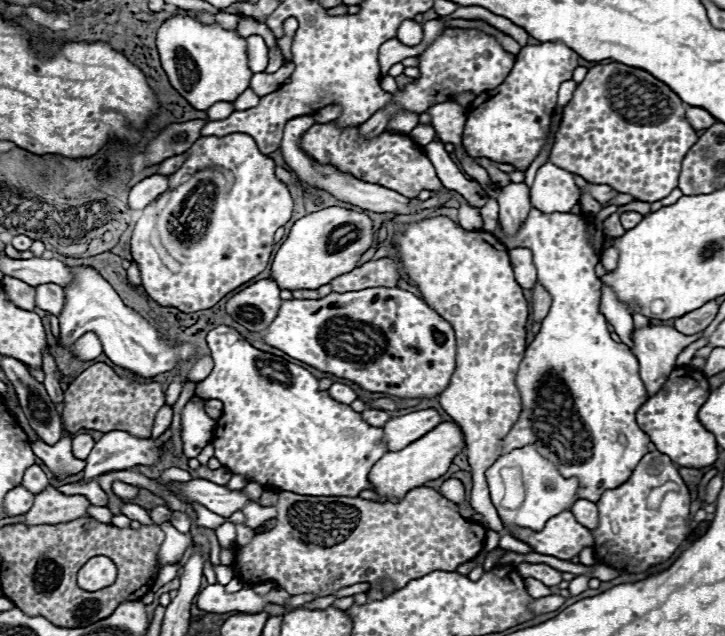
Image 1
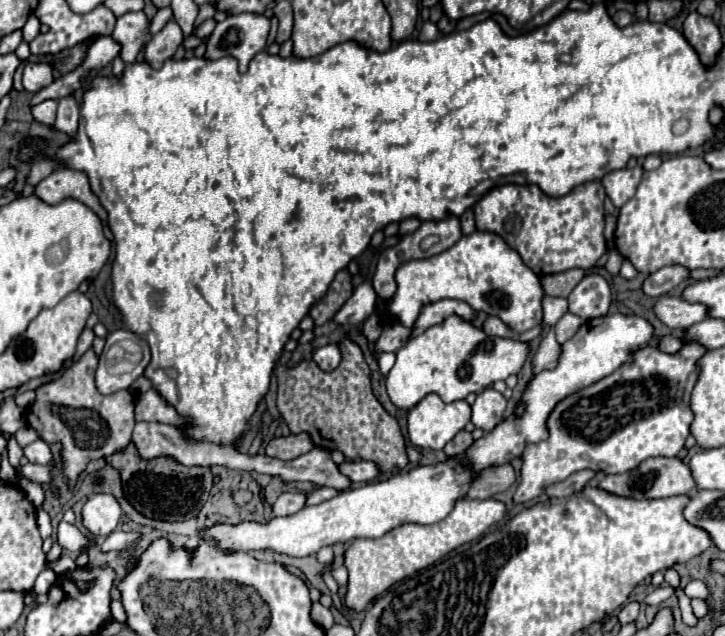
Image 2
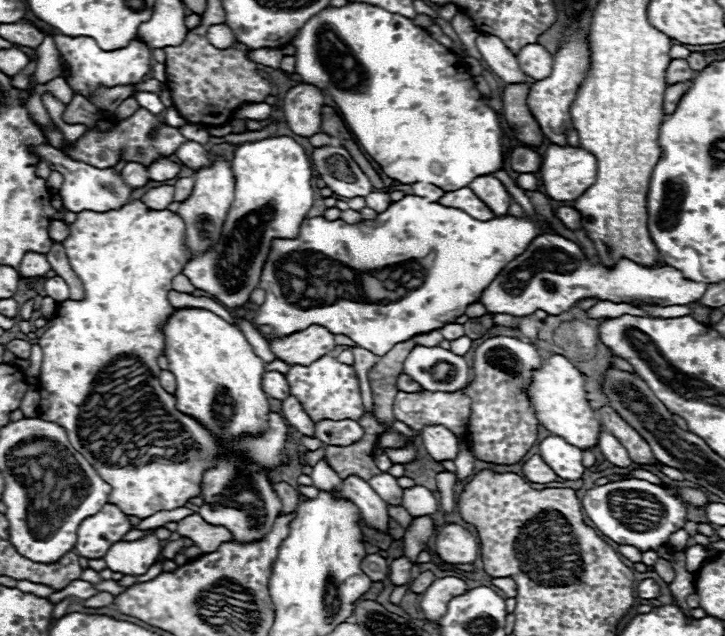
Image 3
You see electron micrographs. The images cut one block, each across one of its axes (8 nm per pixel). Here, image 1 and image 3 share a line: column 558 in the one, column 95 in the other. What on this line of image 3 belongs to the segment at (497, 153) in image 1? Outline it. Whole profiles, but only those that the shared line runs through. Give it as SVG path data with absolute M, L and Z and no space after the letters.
M58 34L54 36L54 40L58 40L58 50L64 56L72 76L68 84L72 86L74 92L80 92L82 96L88 96L88 90L96 88L98 84L102 86L138 84L150 72L150 48L140 40L132 40L128 46L118 50L102 50L96 46L92 38L66 38Z

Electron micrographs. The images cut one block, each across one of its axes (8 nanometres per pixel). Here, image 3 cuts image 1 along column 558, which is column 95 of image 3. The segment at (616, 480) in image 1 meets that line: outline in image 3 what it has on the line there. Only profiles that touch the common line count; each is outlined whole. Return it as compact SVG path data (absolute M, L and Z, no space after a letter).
M140 200L128 202L118 210L80 212L76 222L70 224L70 236L64 240L64 248L72 270L84 286L84 298L58 302L48 330L38 340L42 348L38 376L40 418L58 422L66 430L70 444L94 466L98 476L112 486L108 502L118 506L124 514L138 518L148 518L160 510L182 508L190 498L200 496L202 476L214 466L218 456L246 456L264 470L274 470L290 460L286 452L288 426L284 416L270 412L266 434L240 438L222 446L196 418L178 412L174 408L174 394L168 394L158 382L160 368L156 358L164 350L160 326L174 312L168 302L170 284L192 258L184 234L186 224L176 212L152 210Z

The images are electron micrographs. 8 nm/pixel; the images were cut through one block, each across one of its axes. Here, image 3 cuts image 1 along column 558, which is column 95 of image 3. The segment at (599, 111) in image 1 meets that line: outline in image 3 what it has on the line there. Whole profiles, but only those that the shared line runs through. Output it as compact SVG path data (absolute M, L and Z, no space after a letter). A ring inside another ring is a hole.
M138 108L130 118L112 122L112 128L108 132L88 128L84 132L84 136L80 136L72 146L68 142L64 142L62 152L70 158L78 158L80 162L90 162L90 166L102 166L102 168L112 168L122 158L126 162L142 162L144 166L150 166L158 158L174 154L182 142L186 142L186 138L176 128L160 124L156 114L150 114L148 110ZM154 130L156 130L156 134L152 136Z

